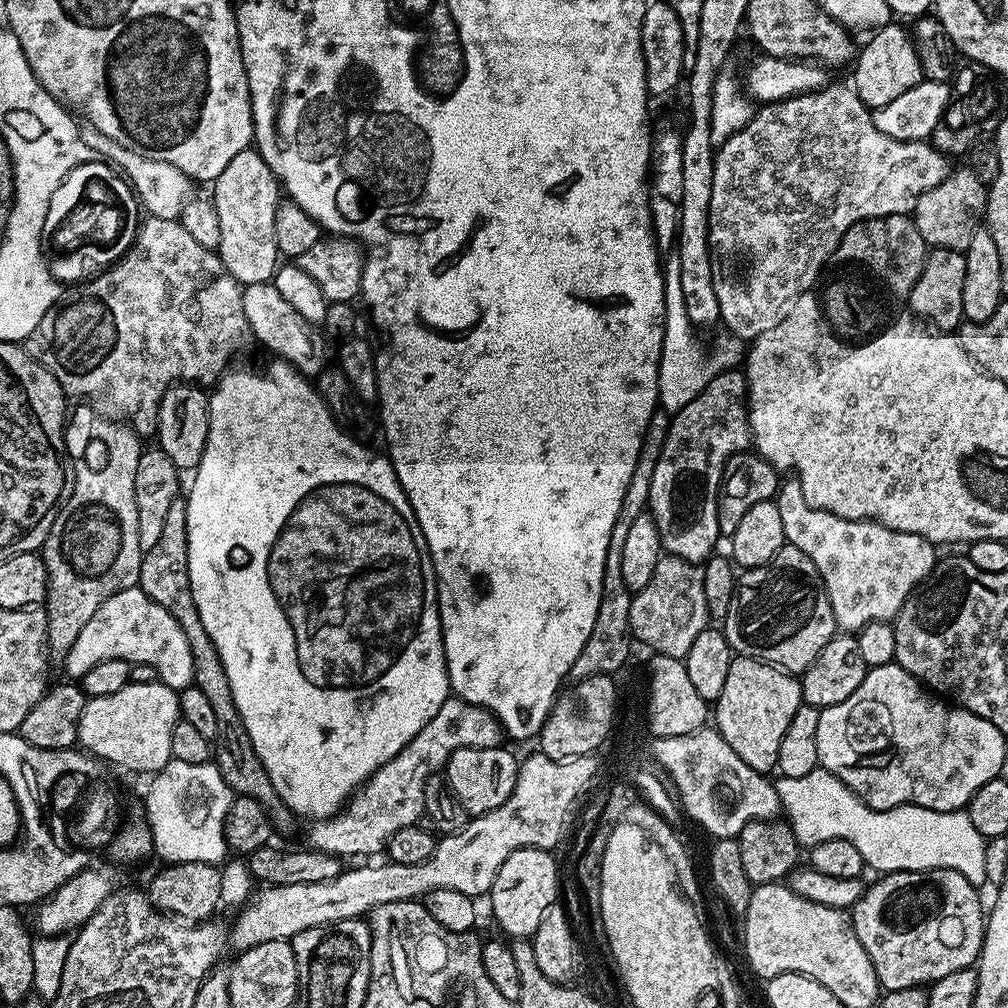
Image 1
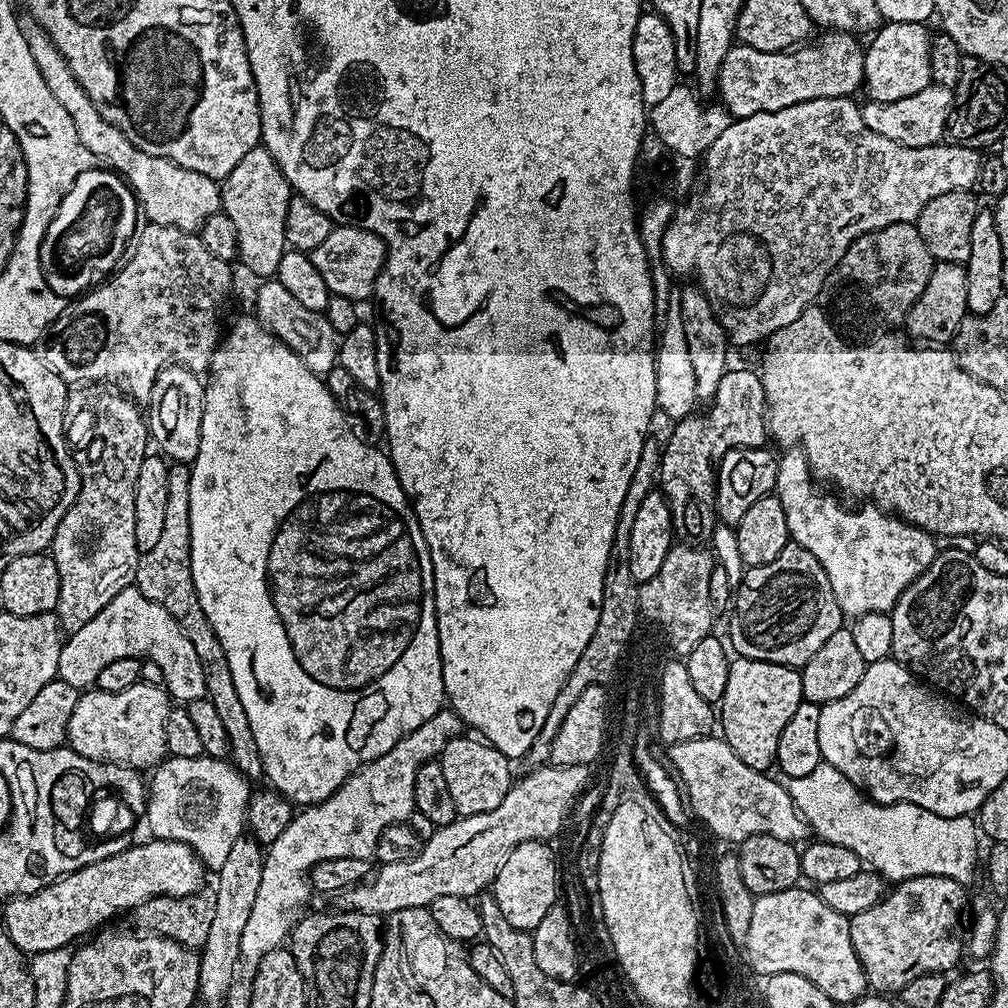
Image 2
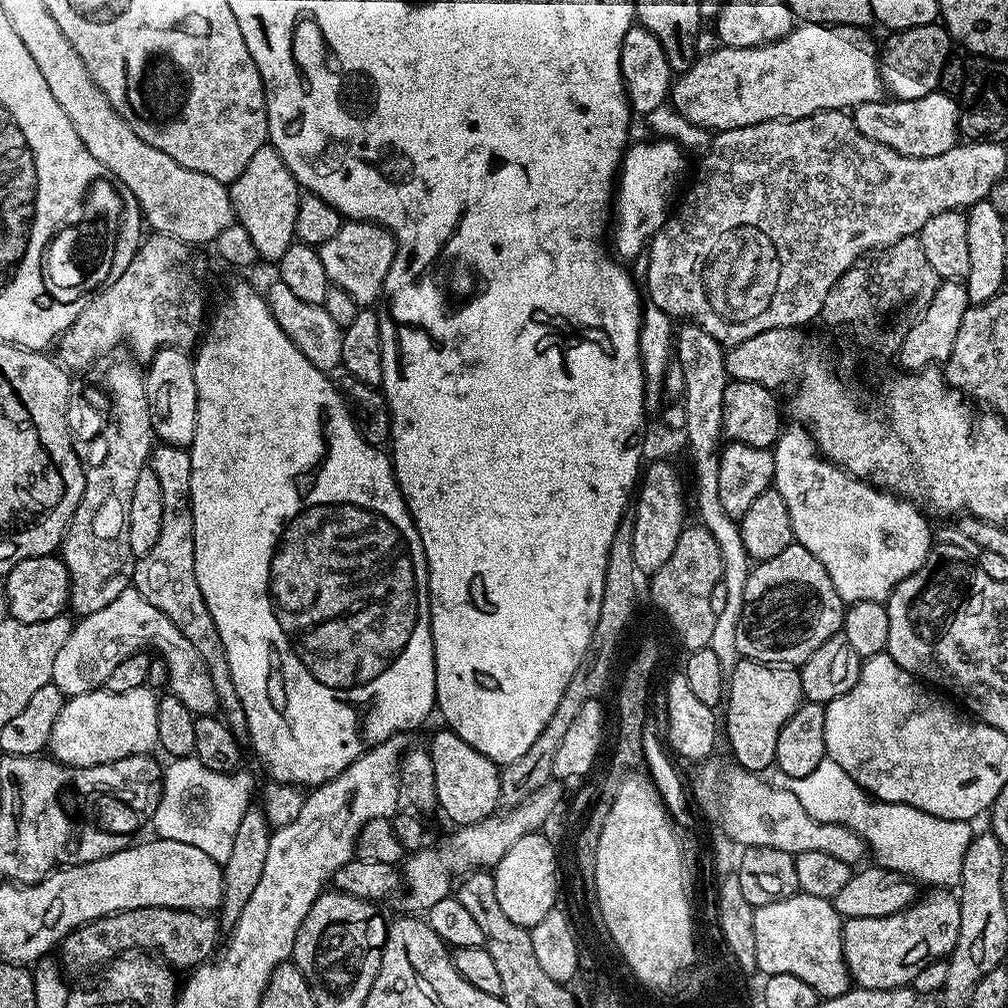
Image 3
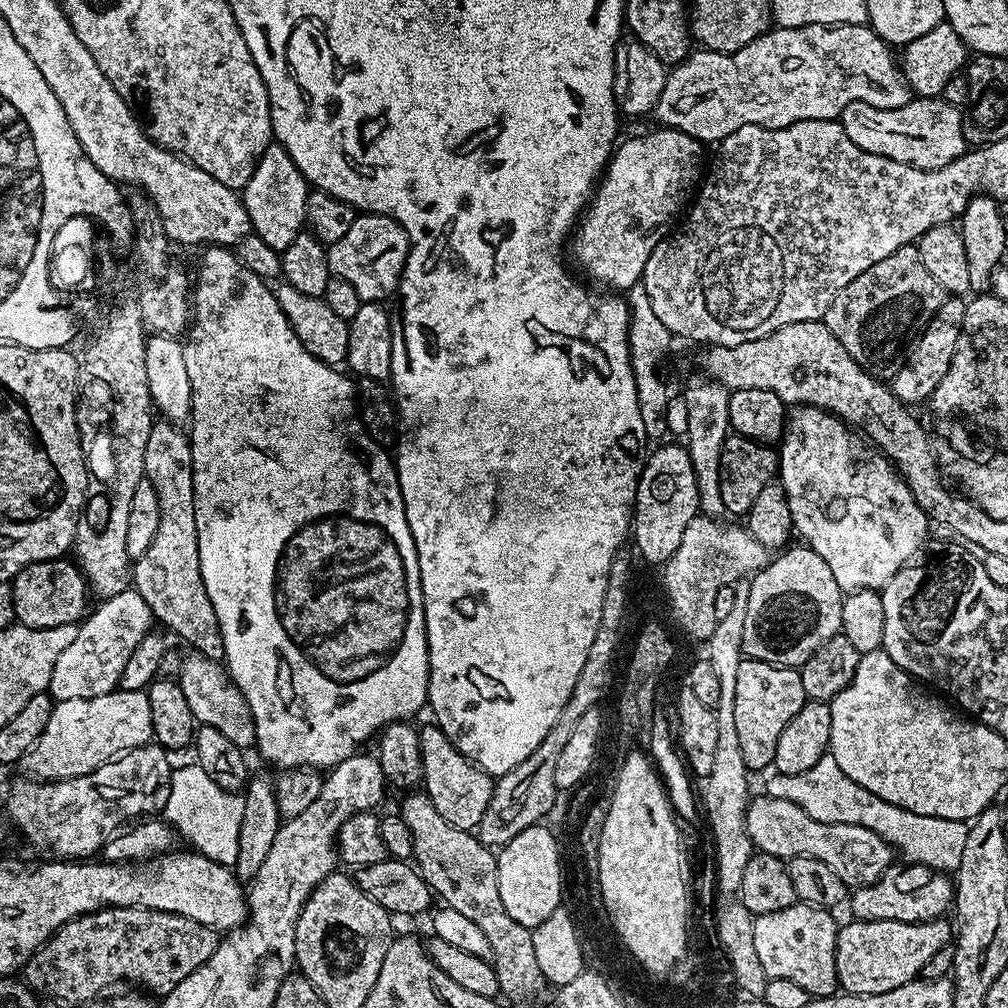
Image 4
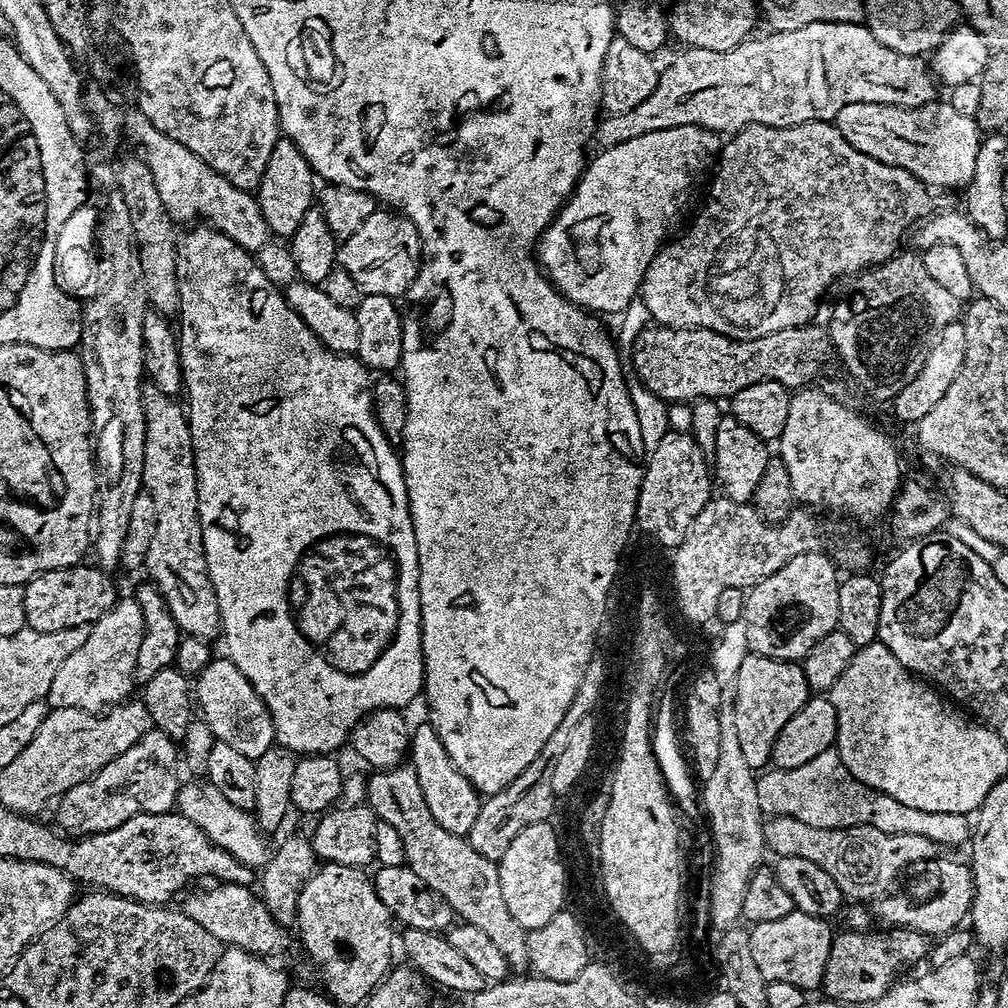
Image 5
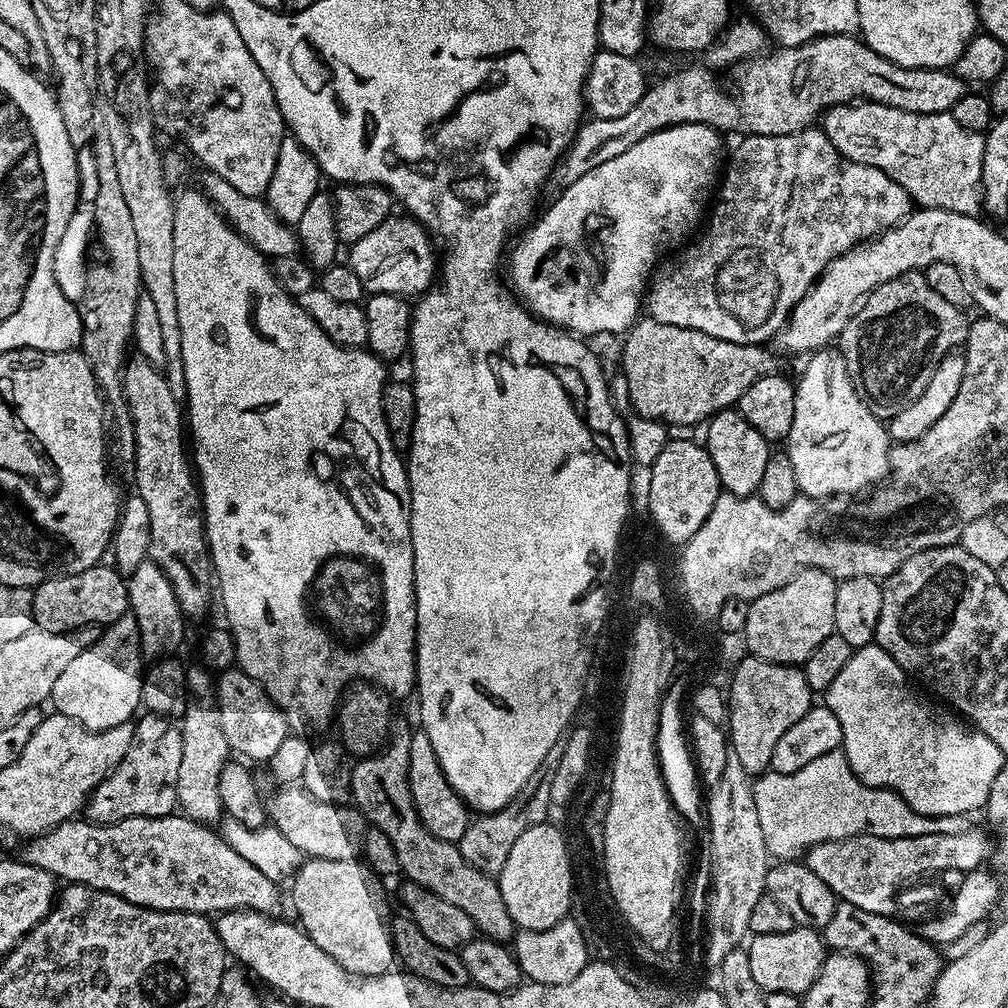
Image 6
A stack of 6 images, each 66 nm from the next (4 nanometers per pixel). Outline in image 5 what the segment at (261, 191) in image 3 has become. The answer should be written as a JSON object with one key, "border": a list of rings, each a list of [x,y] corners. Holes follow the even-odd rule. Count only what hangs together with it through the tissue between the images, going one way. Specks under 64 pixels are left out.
{"border":[[[282,138],[274,146],[270,154],[270,162],[266,164],[266,174],[254,195],[260,204],[262,218],[266,222],[269,233],[276,238],[291,238],[294,230],[298,230],[298,222],[306,215],[306,210],[314,204],[314,173],[306,162],[306,158],[294,141]]]}

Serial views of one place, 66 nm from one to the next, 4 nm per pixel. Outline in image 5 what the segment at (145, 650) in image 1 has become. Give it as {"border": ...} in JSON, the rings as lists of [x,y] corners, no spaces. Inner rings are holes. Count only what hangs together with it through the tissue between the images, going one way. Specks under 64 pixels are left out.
{"border":[[[135,598],[117,599],[108,613],[88,629],[86,642],[58,666],[46,697],[52,708],[77,708],[83,712],[103,713],[133,695],[138,662],[138,642],[142,642],[144,619]],[[221,658],[210,661],[201,670],[200,677],[194,680],[194,692],[198,697],[199,715],[216,740],[226,742],[226,746],[231,746],[253,761],[262,758],[262,754],[266,754],[266,750],[277,743],[268,708],[246,678],[246,674],[242,674],[242,670],[238,670],[232,660]]]}

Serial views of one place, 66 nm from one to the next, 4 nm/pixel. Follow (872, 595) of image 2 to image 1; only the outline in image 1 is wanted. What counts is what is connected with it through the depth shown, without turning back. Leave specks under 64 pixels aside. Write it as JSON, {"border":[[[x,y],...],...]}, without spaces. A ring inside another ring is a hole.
{"border":[[[794,478],[785,479],[781,483],[774,499],[778,514],[782,517],[782,527],[786,530],[787,543],[802,550],[802,554],[814,562],[826,586],[837,629],[855,634],[870,622],[895,621],[906,598],[931,574],[932,567],[936,565],[937,549],[926,538],[890,530],[886,526],[875,524],[873,520],[847,520],[826,510],[811,508],[802,494],[802,486]]]}

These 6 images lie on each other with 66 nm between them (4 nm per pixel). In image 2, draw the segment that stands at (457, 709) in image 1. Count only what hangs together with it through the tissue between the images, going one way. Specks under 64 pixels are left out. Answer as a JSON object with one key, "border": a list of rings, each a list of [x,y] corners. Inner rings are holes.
{"border":[[[448,706],[441,708],[438,714],[434,714],[434,718],[430,718],[430,722],[422,722],[418,730],[406,734],[406,738],[398,741],[391,750],[386,750],[382,758],[374,758],[374,762],[363,764],[355,774],[348,777],[341,788],[334,790],[334,794],[330,794],[330,798],[317,804],[301,807],[293,815],[290,826],[286,826],[286,830],[282,830],[280,837],[274,838],[274,842],[267,845],[264,854],[262,882],[258,885],[258,898],[254,898],[254,910],[250,910],[246,930],[242,930],[240,962],[245,969],[247,967],[248,970],[255,969],[267,952],[281,947],[289,939],[301,915],[300,907],[308,900],[312,867],[330,858],[362,858],[371,861],[375,857],[378,834],[382,834],[386,826],[405,823],[408,817],[416,811],[414,778],[418,778],[418,770],[426,762],[437,759],[441,750],[446,746],[446,742],[461,735],[465,728],[466,725],[457,712],[453,712]]]}

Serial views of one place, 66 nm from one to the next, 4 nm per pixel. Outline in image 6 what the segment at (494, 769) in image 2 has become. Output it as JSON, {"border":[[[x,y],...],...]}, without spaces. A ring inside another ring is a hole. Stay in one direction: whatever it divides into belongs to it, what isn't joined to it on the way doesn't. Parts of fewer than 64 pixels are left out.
{"border":[[[423,730],[412,732],[408,789],[414,798],[414,806],[416,807],[418,818],[426,826],[426,830],[430,830],[430,834],[434,834],[451,844],[459,842],[462,834],[466,834],[468,829],[470,809],[461,796],[450,786],[450,782],[434,754],[434,746]]]}

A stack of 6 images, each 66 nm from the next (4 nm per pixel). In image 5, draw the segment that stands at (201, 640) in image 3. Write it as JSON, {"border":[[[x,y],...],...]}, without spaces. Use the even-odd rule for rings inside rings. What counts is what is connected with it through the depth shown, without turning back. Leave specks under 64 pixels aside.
{"border":[[[154,386],[145,387],[142,406],[146,418],[146,446],[142,462],[142,488],[154,498],[158,522],[144,568],[147,579],[159,590],[174,622],[185,637],[212,640],[221,635],[220,611],[206,566],[202,526],[198,518],[198,486],[190,426],[183,407]]]}

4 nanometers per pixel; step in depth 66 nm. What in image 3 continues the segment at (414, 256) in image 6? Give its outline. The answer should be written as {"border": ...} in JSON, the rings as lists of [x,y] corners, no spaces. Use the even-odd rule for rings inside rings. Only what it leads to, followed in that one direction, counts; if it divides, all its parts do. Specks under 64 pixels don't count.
{"border":[[[348,220],[341,223],[338,234],[329,238],[318,251],[331,287],[346,290],[346,294],[361,306],[372,306],[376,299],[381,299],[386,276],[396,257],[396,238],[381,224]]]}

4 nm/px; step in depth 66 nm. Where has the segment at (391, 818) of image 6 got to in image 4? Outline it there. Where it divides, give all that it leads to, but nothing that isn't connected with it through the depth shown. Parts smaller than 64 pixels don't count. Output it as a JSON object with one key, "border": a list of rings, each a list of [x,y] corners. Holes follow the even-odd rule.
{"border":[[[412,790],[407,793],[408,796],[401,802],[398,808],[398,814],[410,826],[410,834],[414,838],[414,850],[412,851],[412,860],[414,867],[419,872],[428,887],[432,889],[437,897],[440,896],[447,907],[459,910],[466,914],[482,934],[490,942],[492,951],[491,966],[498,974],[501,993],[512,1000],[528,1000],[531,996],[536,996],[540,992],[540,987],[545,987],[546,981],[538,970],[538,954],[534,954],[534,942],[532,941],[532,929],[522,926],[522,922],[514,922],[510,914],[506,914],[506,906],[502,906],[502,894],[498,894],[498,866],[496,865],[497,853],[488,848],[472,832],[458,830],[458,826],[450,826],[438,810],[434,810],[434,802],[430,802],[428,793],[423,790]]]}

